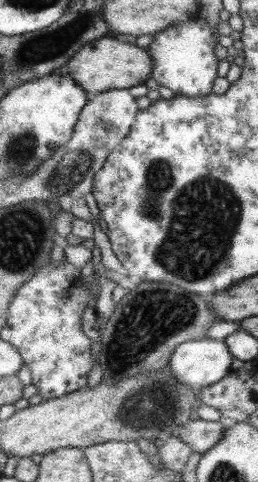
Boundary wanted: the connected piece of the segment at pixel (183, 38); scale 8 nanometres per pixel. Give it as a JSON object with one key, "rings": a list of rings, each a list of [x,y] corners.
{"rings":[[[199,17],[195,20],[188,19],[187,23],[166,28],[163,32],[155,33],[153,37],[154,40],[146,50],[154,62],[150,76],[159,86],[171,89],[175,95],[187,97],[205,96],[213,92],[217,69],[217,59],[213,55],[215,37],[206,21]]]}

